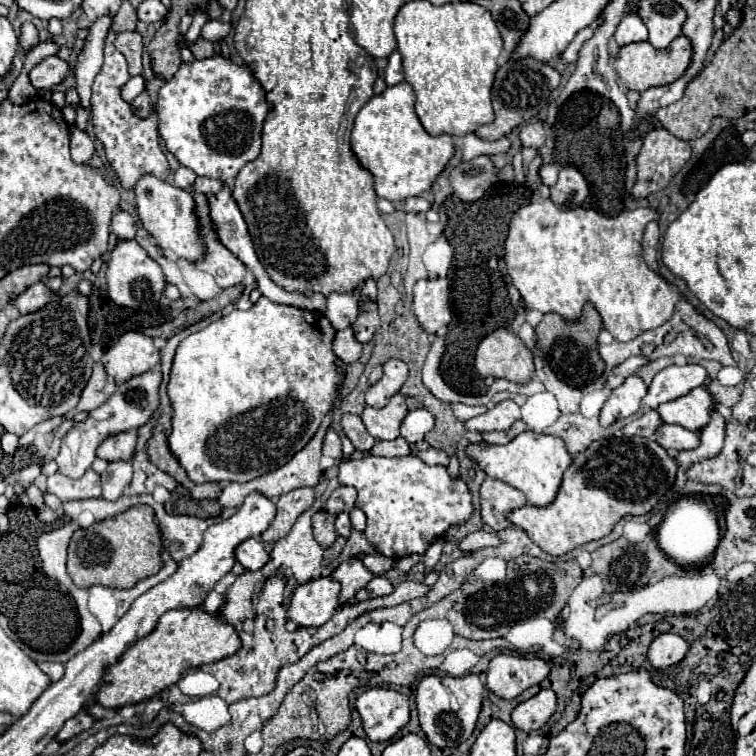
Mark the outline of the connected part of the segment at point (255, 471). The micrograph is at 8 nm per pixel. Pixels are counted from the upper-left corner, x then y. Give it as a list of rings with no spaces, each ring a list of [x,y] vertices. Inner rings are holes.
[[[260,297],[252,309],[234,309],[178,345],[168,381],[168,397],[174,409],[168,447],[194,483],[252,481],[286,465],[312,439],[324,415],[332,409],[336,387],[342,381],[342,373],[334,367],[334,333],[320,313],[276,305]]]

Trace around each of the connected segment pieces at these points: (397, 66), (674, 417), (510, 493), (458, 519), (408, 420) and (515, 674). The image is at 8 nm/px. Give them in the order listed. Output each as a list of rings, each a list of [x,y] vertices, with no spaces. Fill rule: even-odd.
[[[394,51],[388,57],[388,65],[384,71],[384,81],[386,85],[398,85],[404,81],[404,71],[402,71],[402,61],[400,61],[400,53]]]
[[[696,387],[690,393],[674,399],[674,401],[662,403],[656,411],[664,423],[682,425],[684,429],[698,431],[710,421],[712,407],[714,407],[714,403],[712,403],[710,393],[704,387]]]
[[[486,477],[482,487],[480,487],[480,503],[482,503],[482,521],[490,525],[494,531],[500,531],[508,527],[510,523],[506,521],[506,515],[522,505],[526,505],[526,497],[522,491],[516,487]]]
[[[370,455],[360,461],[342,461],[338,481],[342,485],[350,485],[358,491],[356,507],[360,507],[368,517],[366,529],[364,529],[366,539],[376,547],[376,551],[380,551],[382,555],[388,555],[388,557],[406,557],[412,553],[424,553],[434,539],[442,537],[452,525],[468,521],[468,517],[472,513],[472,495],[470,495],[466,483],[460,479],[452,481],[446,467],[442,467],[442,465],[430,467],[416,455],[392,457],[392,459]],[[376,499],[384,499],[386,505],[376,507]]]
[[[424,407],[408,411],[408,415],[400,425],[400,433],[410,445],[422,441],[430,429],[434,429],[434,415]]]
[[[500,653],[490,661],[486,673],[488,689],[500,699],[514,699],[524,689],[544,681],[550,673],[550,665],[544,659],[514,657]]]

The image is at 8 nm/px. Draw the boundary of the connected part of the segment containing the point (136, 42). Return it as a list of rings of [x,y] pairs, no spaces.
[[[124,31],[116,37],[114,41],[116,49],[126,57],[128,61],[128,71],[130,75],[140,75],[142,73],[142,37],[136,31]]]

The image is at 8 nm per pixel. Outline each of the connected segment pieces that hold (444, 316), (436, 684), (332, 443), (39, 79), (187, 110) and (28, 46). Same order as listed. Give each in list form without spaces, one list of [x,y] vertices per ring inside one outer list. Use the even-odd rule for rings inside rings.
[[[448,277],[420,279],[414,285],[412,309],[418,323],[430,333],[436,333],[442,325],[448,325],[452,319]]]
[[[474,673],[462,677],[438,677],[438,675],[422,677],[416,689],[416,707],[420,715],[420,727],[426,733],[426,739],[440,749],[458,747],[474,731],[482,707],[482,697],[484,683]]]
[[[334,429],[328,431],[328,435],[324,437],[322,453],[324,453],[326,457],[332,457],[334,461],[340,461],[340,459],[342,459],[342,441],[340,441],[340,435],[338,435]]]
[[[58,55],[46,57],[28,73],[32,87],[44,89],[44,91],[52,91],[56,85],[64,83],[68,75],[70,75],[70,65]]]
[[[216,55],[204,61],[182,63],[176,75],[162,85],[156,111],[160,117],[158,131],[166,143],[166,149],[180,161],[180,165],[192,169],[196,175],[234,181],[238,171],[260,153],[260,131],[268,113],[264,91],[248,67],[234,65],[230,59]]]
[[[24,23],[22,35],[20,35],[20,45],[22,51],[29,51],[39,43],[38,30],[32,23]]]

